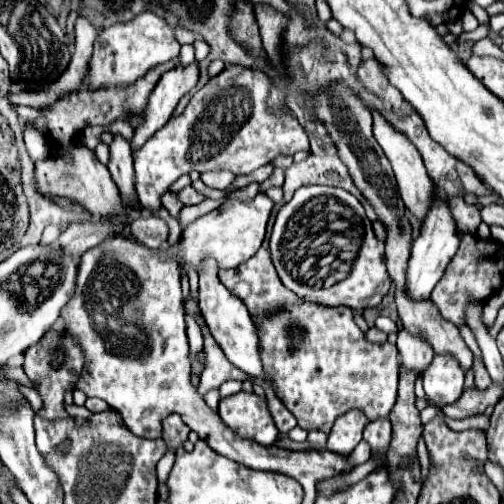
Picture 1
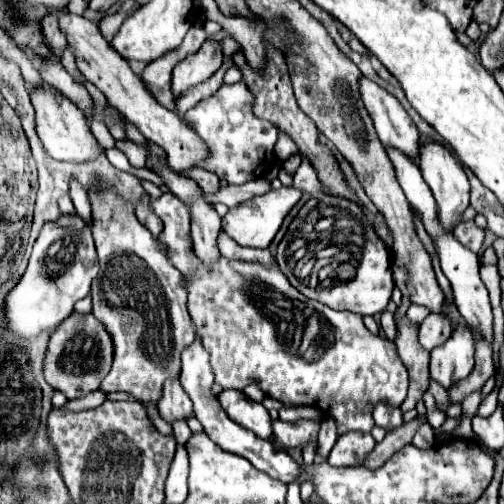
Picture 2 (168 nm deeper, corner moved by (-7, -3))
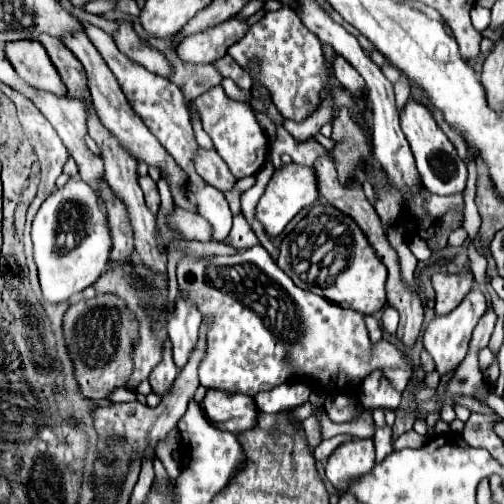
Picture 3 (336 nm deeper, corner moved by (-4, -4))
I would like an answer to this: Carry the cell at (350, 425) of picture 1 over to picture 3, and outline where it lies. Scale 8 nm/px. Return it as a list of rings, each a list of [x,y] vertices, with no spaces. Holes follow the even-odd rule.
[[[371,438],[351,440],[333,450],[325,464],[325,476],[333,486],[345,488],[345,484],[349,484],[353,476],[363,476],[371,472],[373,464],[375,464],[373,440]]]

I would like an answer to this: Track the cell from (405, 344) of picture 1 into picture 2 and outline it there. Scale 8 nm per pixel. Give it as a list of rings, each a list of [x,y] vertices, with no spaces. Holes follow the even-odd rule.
[[[430,313],[420,323],[420,345],[426,351],[432,351],[436,345],[444,343],[450,333],[452,333],[452,321],[448,319],[448,315],[444,315],[444,313],[432,315]]]

